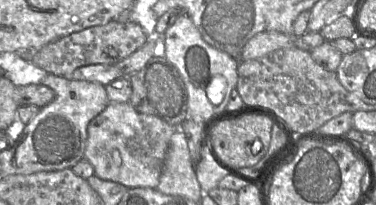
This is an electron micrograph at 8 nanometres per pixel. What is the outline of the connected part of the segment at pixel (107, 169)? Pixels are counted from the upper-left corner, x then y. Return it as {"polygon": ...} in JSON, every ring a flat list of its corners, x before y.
{"polygon":[[109,103,88,125,84,159,94,168,95,175,103,180,120,183,127,188,157,188,172,135,180,127,174,127,159,117,142,114,130,103]]}

